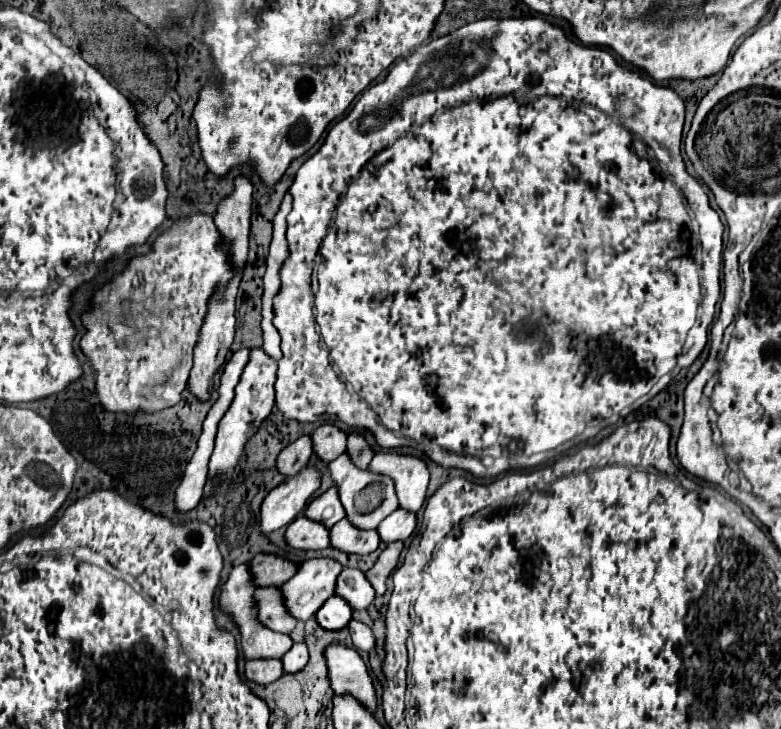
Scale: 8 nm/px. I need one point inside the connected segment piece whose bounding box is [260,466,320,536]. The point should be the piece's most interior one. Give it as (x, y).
(285, 502)

